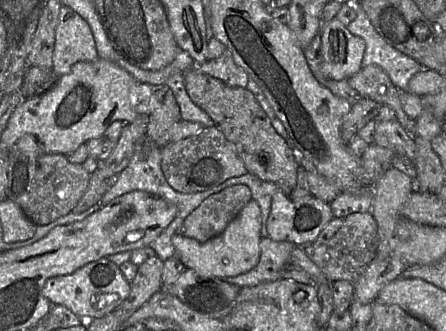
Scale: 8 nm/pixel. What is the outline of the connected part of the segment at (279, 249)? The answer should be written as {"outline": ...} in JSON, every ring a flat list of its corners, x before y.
{"outline":[[269,236,260,240,260,259,251,270,222,280,238,287,256,286,282,278,282,269,289,263,295,244,288,241,274,241]]}

